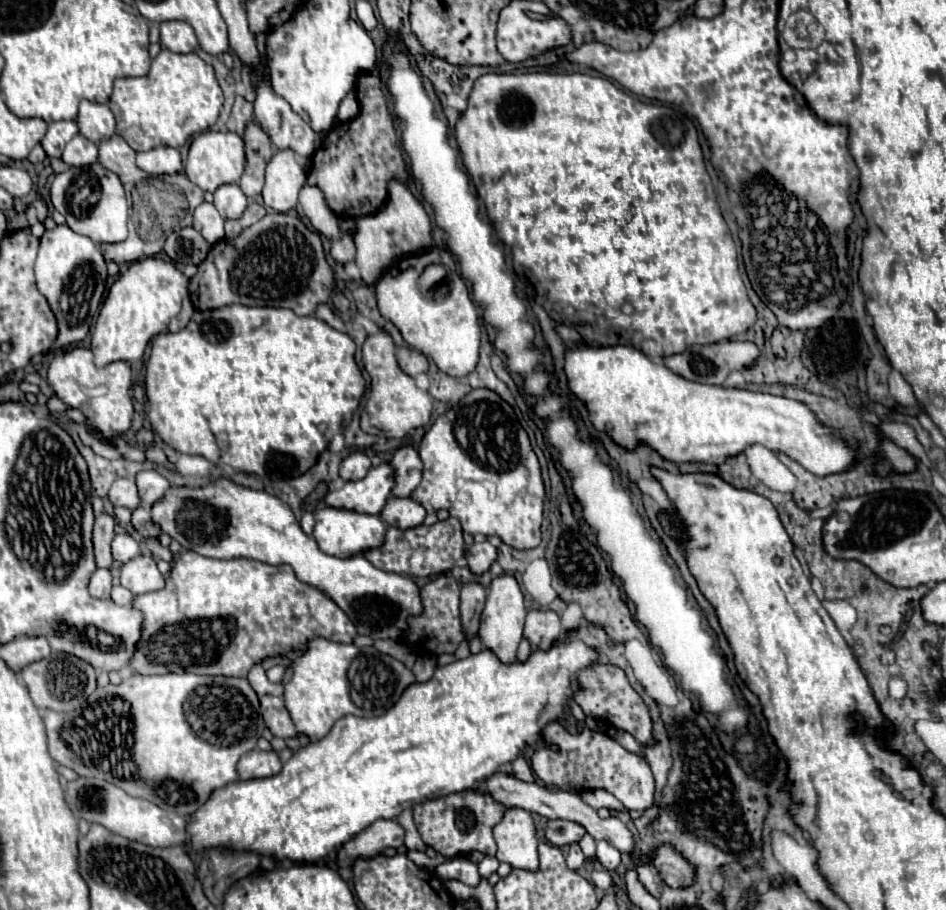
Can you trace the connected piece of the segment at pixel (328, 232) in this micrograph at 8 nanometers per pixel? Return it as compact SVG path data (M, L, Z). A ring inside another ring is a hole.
M302 188L300 204L304 208L304 214L320 234L330 240L340 238L340 220L330 208L326 208L324 196L318 188Z

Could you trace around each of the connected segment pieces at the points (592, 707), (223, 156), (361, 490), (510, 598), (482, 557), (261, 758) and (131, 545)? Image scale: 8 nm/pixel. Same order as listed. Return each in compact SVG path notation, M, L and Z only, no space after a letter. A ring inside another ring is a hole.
M598 664L594 668L588 668L588 670L580 672L578 686L580 686L580 690L576 692L574 700L580 704L580 708L584 710L586 716L608 722L614 728L632 734L644 746L654 744L652 718L650 718L648 706L644 704L640 694L630 686L622 668L612 666L612 664Z
M202 132L198 134L188 150L188 158L186 158L186 176L190 178L190 182L194 182L196 186L200 186L202 190L214 192L220 184L228 184L228 182L236 182L242 172L244 172L244 142L236 132Z
M388 462L372 466L366 478L344 482L342 488L326 494L324 504L364 514L380 514L394 488L394 468Z
M502 574L502 576L494 578L488 586L488 598L486 598L486 606L484 606L482 622L480 622L480 630L478 630L478 636L484 644L484 648L496 652L496 656L506 664L514 662L518 644L522 640L524 618L526 618L524 594L520 590L518 580L512 574Z
M478 538L470 548L468 548L468 566L474 574L482 574L490 568L490 564L496 560L496 548L484 540L484 538Z
M258 748L246 752L238 760L238 776L240 780L252 780L252 778L266 778L278 774L282 768L282 762L278 754L272 752L262 752Z
M116 534L112 542L112 556L118 562L128 562L140 554L140 544L130 534Z

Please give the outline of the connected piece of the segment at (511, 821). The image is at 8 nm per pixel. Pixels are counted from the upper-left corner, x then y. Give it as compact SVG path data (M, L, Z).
M508 808L502 820L494 826L494 840L498 846L496 858L512 864L512 868L538 868L538 836L530 812L522 808Z

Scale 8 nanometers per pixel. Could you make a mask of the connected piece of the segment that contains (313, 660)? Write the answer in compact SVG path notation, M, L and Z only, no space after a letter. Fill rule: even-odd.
M312 638L302 658L296 658L292 662L294 676L284 686L284 702L298 732L306 734L310 740L324 738L334 722L348 714L360 716L360 708L350 700L346 678L346 670L358 652L360 648L354 644L338 644L326 638Z

